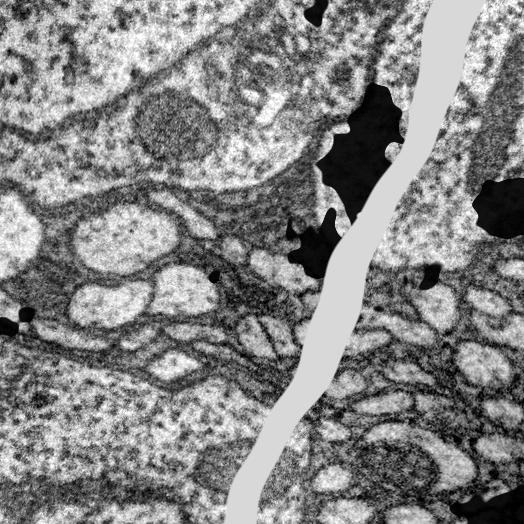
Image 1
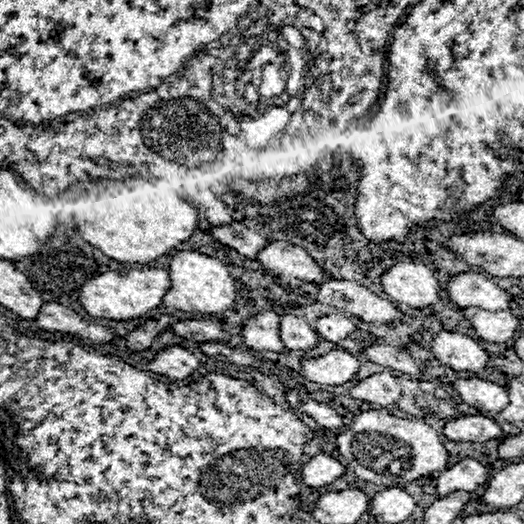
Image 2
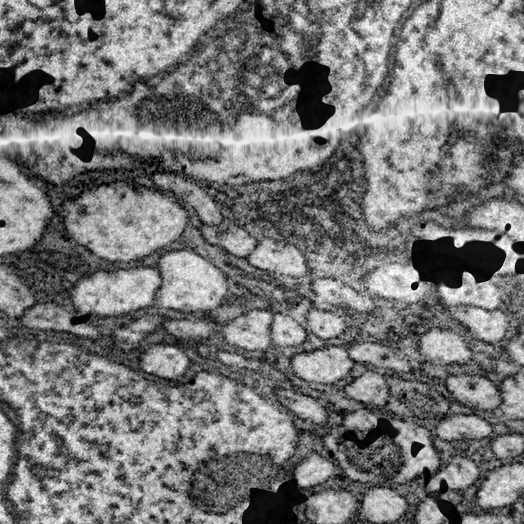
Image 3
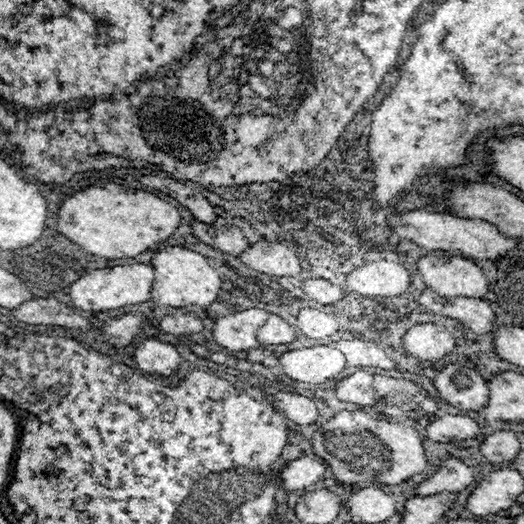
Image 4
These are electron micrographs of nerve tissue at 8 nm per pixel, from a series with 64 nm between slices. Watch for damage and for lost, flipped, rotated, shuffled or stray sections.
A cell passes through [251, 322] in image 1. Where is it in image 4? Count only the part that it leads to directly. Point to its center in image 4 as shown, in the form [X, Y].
[240, 332]

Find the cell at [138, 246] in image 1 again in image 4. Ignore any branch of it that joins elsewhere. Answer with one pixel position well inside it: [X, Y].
[112, 221]

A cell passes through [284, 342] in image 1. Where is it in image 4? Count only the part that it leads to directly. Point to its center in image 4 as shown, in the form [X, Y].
[277, 332]

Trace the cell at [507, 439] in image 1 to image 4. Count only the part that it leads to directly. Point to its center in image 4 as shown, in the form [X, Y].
[448, 429]

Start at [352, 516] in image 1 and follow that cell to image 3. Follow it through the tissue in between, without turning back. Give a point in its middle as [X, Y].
[329, 508]

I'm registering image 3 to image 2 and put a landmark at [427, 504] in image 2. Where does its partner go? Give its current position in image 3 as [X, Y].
[424, 507]

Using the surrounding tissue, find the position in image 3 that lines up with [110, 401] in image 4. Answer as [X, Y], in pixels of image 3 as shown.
[110, 399]

